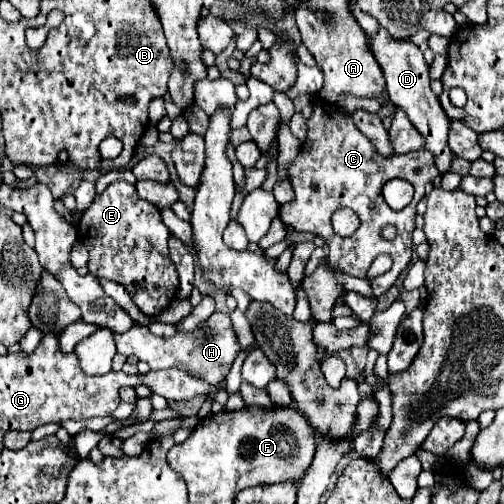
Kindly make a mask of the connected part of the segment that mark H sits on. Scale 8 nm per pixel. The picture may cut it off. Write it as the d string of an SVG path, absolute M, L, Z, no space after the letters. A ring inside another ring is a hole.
M214 312L210 320L194 330L192 334L176 334L172 338L160 338L154 336L146 326L132 326L124 334L114 334L118 352L124 356L136 356L142 362L148 362L152 370L162 370L162 368L180 368L190 372L192 376L198 376L210 384L218 384L226 378L226 374L232 368L234 358L240 352L236 334L232 330L232 322L228 314Z

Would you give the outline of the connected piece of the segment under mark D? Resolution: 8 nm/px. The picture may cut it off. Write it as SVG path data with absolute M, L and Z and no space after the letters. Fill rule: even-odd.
M378 26L376 34L368 38L368 48L374 54L376 62L382 68L382 74L386 78L386 90L390 102L400 106L410 122L416 126L416 130L426 138L426 150L430 150L436 156L436 166L444 174L450 170L452 162L452 152L448 148L448 128L450 120L446 112L442 110L438 96L430 90L430 78L428 78L428 64L420 52L418 46L414 46L410 40L396 40L388 36L388 30Z

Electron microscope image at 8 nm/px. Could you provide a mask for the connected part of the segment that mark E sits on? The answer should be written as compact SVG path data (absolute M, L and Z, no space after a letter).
M122 180L112 182L104 190L104 194L96 196L94 202L90 204L90 208L82 214L80 224L78 224L78 240L90 252L90 260L88 260L90 274L122 284L128 290L134 304L146 316L160 314L172 302L174 288L178 286L178 272L176 272L176 268L174 268L174 264L168 256L168 244L166 244L168 236L170 236L170 230L162 224L160 210L154 204L142 200L136 192L134 184L128 184L128 182L122 182Z

